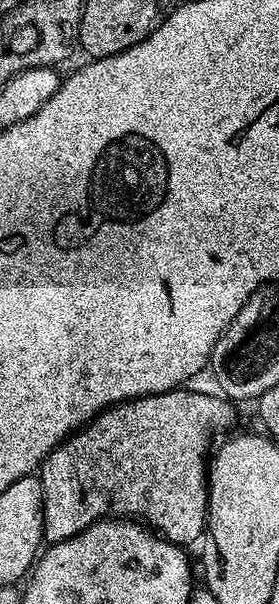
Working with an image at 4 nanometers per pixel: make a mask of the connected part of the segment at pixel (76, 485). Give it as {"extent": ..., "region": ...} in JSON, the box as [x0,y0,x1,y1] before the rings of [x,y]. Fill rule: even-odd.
{"extent":[37,388,235,548],"region":[[[191,388],[118,402],[70,434],[43,461],[37,477],[43,485],[43,536],[48,543],[69,540],[95,522],[112,516],[138,520],[156,534],[184,548],[204,537],[207,529],[207,472],[211,437],[215,430],[232,429],[230,426],[235,422],[235,410],[226,397],[214,398],[211,394],[198,394],[187,389]]]}

